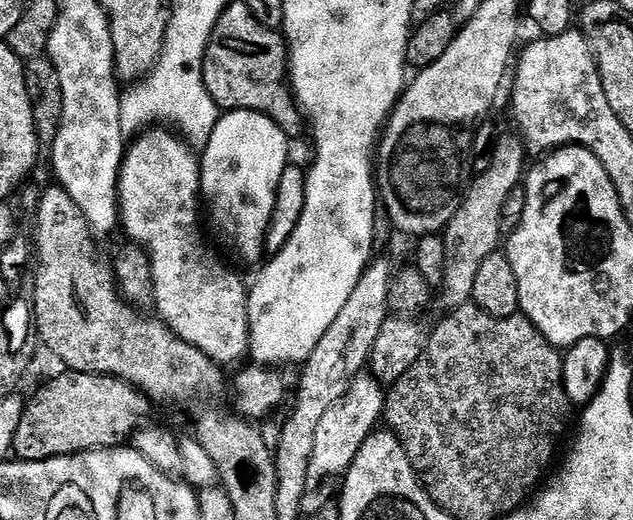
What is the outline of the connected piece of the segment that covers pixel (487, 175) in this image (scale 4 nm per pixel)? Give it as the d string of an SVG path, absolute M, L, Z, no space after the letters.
M520 136L496 138L491 156L485 170L473 181L473 186L464 190L455 215L443 230L445 238L445 274L439 286L441 301L446 310L452 311L470 304L475 287L475 274L483 267L487 255L498 252L497 240L503 237L501 232L501 212L507 195L519 188L526 172L525 153L527 146Z

